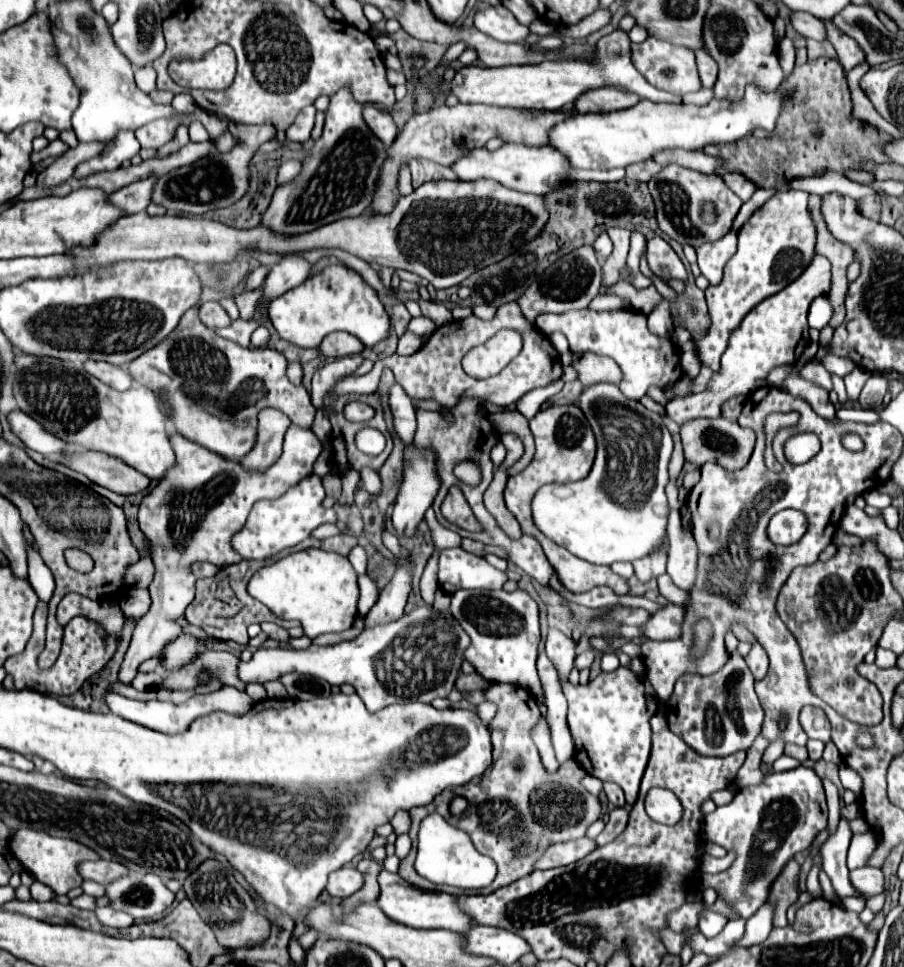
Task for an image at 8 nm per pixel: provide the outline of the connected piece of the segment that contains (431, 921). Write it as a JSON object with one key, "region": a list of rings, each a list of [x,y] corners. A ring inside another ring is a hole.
{"region":[[[386,869],[380,871],[378,883],[380,883],[378,905],[394,921],[400,921],[400,923],[404,923],[408,927],[416,927],[416,929],[448,929],[448,931],[456,931],[456,933],[468,933],[476,925],[476,921],[460,909],[458,895],[440,893],[440,891],[424,891],[424,889],[404,881],[398,873],[390,873]]]}

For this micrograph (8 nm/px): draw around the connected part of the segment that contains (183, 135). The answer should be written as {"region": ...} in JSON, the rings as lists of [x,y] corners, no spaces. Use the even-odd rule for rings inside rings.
{"region":[[[180,125],[180,127],[176,129],[176,137],[174,137],[168,145],[160,147],[160,149],[158,149],[158,153],[156,153],[156,157],[168,157],[168,155],[176,153],[178,149],[182,149],[184,145],[188,145],[188,143],[190,143],[190,137],[188,137],[188,127]]]}

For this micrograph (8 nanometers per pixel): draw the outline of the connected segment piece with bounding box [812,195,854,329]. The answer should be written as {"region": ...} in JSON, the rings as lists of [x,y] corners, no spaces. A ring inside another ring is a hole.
{"region":[[[812,195],[812,217],[816,217],[818,227],[818,241],[816,241],[816,253],[824,255],[832,263],[832,289],[828,297],[832,297],[832,305],[836,307],[836,315],[832,315],[830,327],[838,327],[845,319],[845,298],[846,298],[846,267],[854,261],[854,253],[850,245],[844,245],[838,241],[826,227],[826,221],[822,217],[820,205],[822,197]]]}

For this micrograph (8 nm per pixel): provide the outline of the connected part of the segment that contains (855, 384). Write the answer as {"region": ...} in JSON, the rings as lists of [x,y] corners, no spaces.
{"region":[[[856,367],[852,373],[848,373],[848,375],[844,377],[846,391],[848,391],[848,401],[852,401],[852,403],[858,401],[858,395],[860,395],[860,391],[862,391],[862,387],[864,387],[868,375],[870,375],[870,373],[868,373],[866,369]]]}

